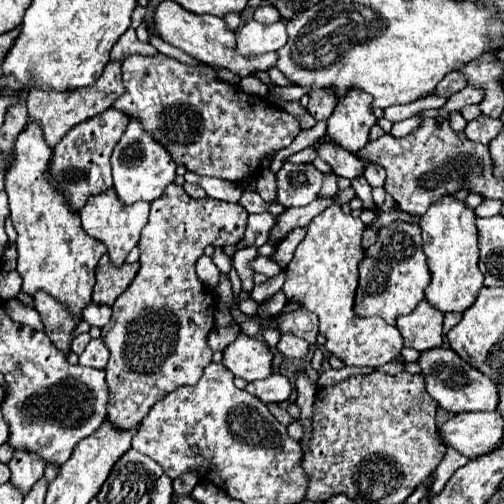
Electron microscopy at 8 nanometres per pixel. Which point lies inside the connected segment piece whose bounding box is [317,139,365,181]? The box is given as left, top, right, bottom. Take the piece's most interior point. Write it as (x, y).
(345, 164)

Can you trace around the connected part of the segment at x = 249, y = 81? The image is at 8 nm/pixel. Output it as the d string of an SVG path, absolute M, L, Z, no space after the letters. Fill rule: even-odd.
M245 77L245 79L241 79L241 89L245 91L245 93L249 93L249 95L257 95L257 97L263 97L263 95L267 95L267 85L263 83L263 81L259 81L257 77Z

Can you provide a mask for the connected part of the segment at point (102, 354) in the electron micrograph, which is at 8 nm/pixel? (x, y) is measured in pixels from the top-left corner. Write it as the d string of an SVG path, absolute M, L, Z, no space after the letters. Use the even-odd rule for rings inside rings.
M91 339L89 345L85 347L83 355L79 357L79 365L87 365L87 367L93 367L93 369L105 369L109 361L109 349L105 347L103 339Z

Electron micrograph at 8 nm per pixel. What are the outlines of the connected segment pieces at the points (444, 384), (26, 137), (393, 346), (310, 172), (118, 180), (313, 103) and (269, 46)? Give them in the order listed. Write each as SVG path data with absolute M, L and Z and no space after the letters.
M435 347L419 357L421 375L427 381L427 393L449 413L465 413L465 411L495 411L499 397L497 397L497 383L489 377L481 375L479 369L471 367L463 361L453 349Z
M29 119L13 143L11 165L5 171L5 191L9 195L11 221L17 231L17 271L23 279L21 289L27 295L43 289L57 301L63 301L71 313L81 315L91 303L95 267L107 249L83 231L79 213L67 205L63 191L49 183L47 169L51 155L53 147L47 145L39 121Z
M337 203L327 207L321 215L317 215L311 221L305 239L299 243L295 257L287 267L287 281L283 285L283 293L287 295L289 301L297 301L301 307L313 311L319 317L319 331L321 331L321 335L325 335L325 339L327 339L325 349L331 355L339 357L345 365L379 367L379 365L393 361L401 353L403 337L401 337L399 329L395 329L393 325L387 325L381 317L365 317L363 319L363 317L357 317L357 313L353 311L353 297L355 297L355 289L357 289L357 265L363 257L363 249L361 249L363 231L365 231L365 225L359 217L345 215Z
M285 163L277 173L277 201L285 207L303 207L315 201L323 185L323 173L313 163Z
M129 119L127 131L123 133L121 141L117 143L111 155L111 165L113 165L113 187L119 199L127 205L133 205L137 201L155 201L157 197L161 197L163 189L175 179L177 169L169 151L161 143L157 143L149 133L145 133L141 121L137 119Z
M315 89L309 95L309 105L307 111L317 119L317 121L327 121L339 101L339 95L335 89Z
M249 21L237 31L237 49L245 57L267 51L279 51L285 43L287 43L287 31L283 21L271 25Z

